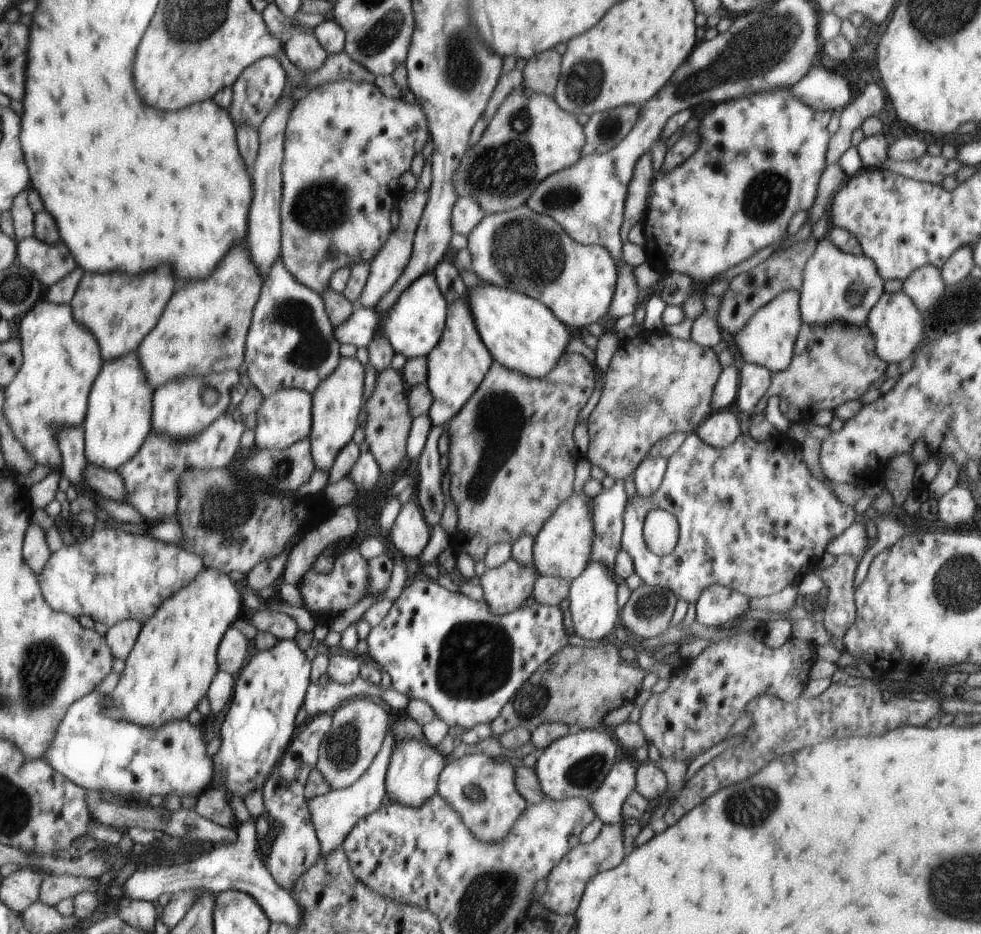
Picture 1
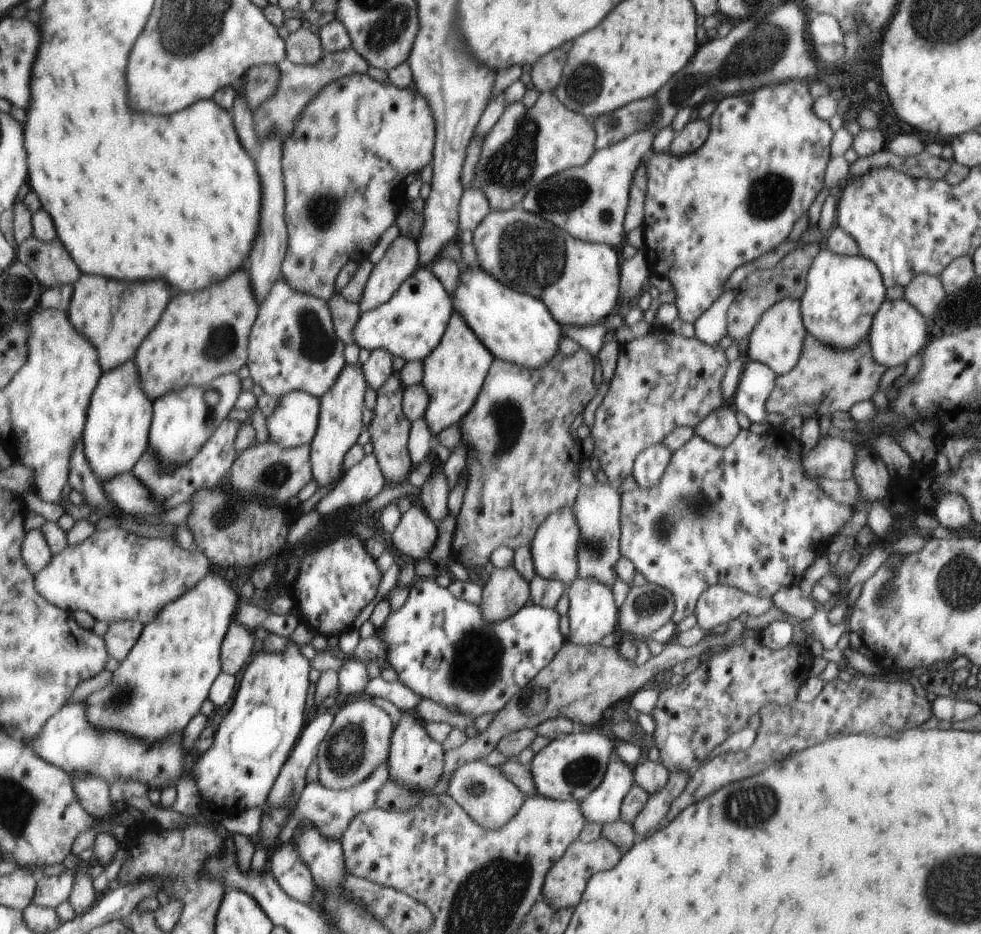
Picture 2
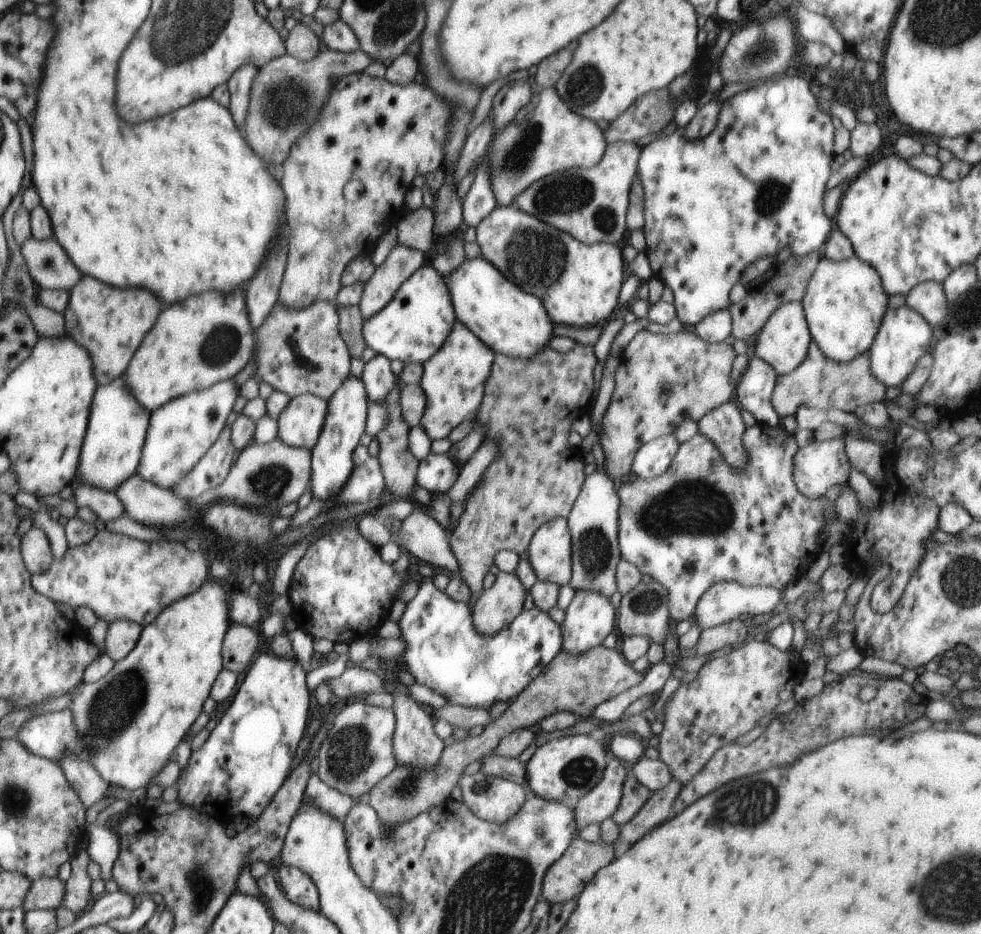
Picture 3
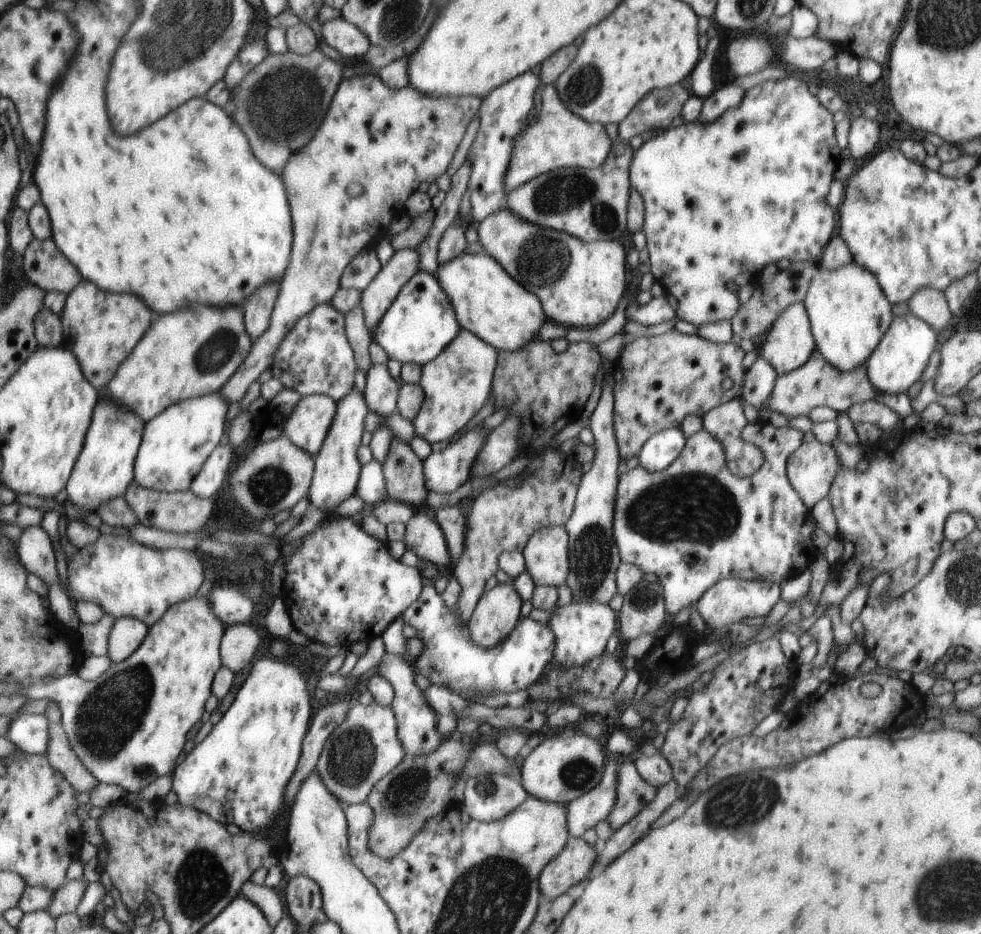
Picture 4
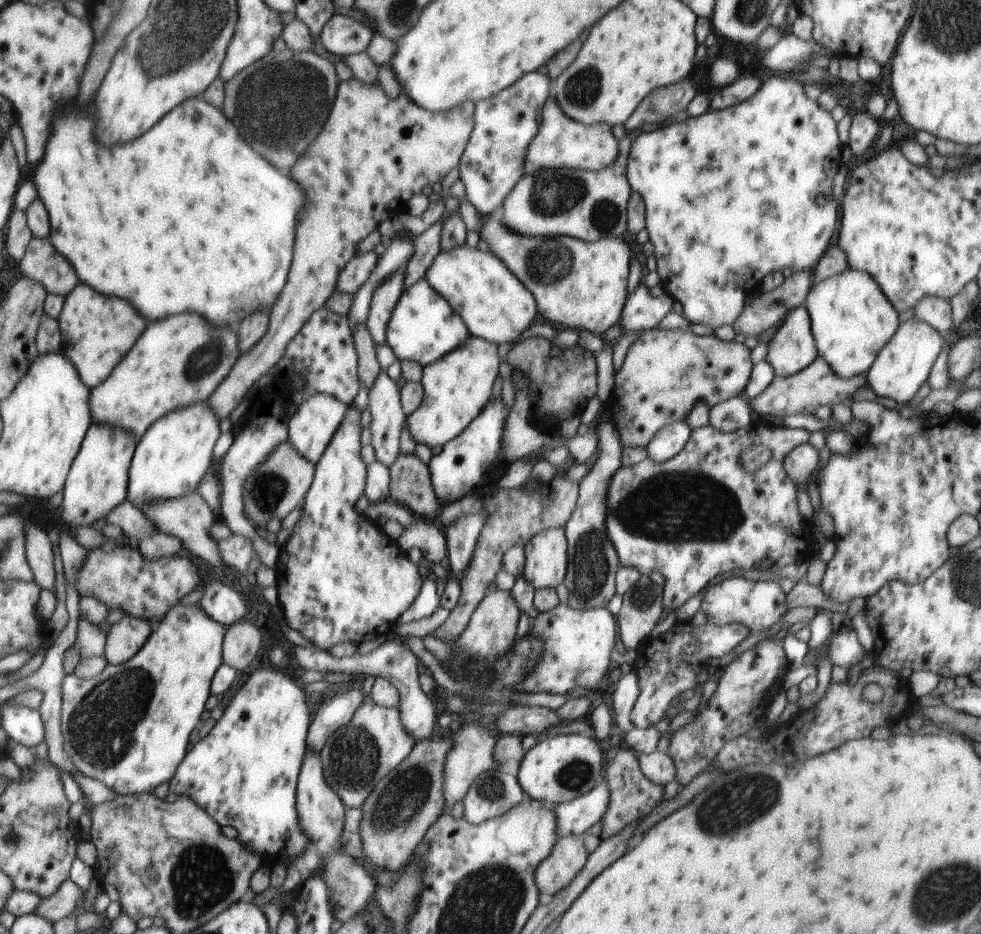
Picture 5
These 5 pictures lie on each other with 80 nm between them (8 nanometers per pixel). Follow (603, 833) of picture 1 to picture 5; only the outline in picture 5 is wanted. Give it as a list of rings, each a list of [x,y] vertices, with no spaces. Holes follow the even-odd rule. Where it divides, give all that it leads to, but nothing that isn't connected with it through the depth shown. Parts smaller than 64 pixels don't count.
[[[583,836],[560,837],[550,856],[539,864],[535,872],[540,894],[554,896],[565,889],[584,868],[588,857]]]

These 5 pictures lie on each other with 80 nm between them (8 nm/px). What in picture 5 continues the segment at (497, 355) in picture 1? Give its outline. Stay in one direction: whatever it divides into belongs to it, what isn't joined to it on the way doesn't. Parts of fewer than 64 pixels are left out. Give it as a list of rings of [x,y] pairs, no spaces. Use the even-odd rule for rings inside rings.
[[[466,244],[453,248],[448,252],[440,252],[430,265],[429,271],[424,278],[435,288],[448,304],[455,310],[456,314],[465,322],[469,328],[469,334],[474,335],[494,344],[518,343],[522,332],[537,323],[540,314],[534,295],[510,272],[509,268],[492,252],[482,252]]]

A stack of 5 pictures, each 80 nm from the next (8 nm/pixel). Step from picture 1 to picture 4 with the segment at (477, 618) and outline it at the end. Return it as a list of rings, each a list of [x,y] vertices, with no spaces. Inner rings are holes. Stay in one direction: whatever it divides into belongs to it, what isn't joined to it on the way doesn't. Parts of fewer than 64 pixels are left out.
[[[433,581],[424,582],[420,596],[403,612],[404,622],[416,628],[419,633],[418,637],[424,644],[422,652],[415,660],[415,672],[426,676],[432,685],[446,687],[468,702],[472,702],[470,698],[477,695],[488,696],[495,692],[510,694],[510,692],[518,692],[518,690],[527,690],[542,676],[547,664],[553,659],[555,636],[548,623],[542,624],[530,617],[518,619],[513,631],[508,636],[505,636],[498,644],[485,649],[471,639],[468,624],[455,612],[455,609],[446,606],[442,595],[434,589]]]

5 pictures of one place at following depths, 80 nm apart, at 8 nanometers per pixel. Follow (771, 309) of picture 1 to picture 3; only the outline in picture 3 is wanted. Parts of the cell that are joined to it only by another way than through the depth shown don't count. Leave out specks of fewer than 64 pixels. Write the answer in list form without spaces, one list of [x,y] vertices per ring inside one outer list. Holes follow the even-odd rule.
[[[801,301],[782,303],[760,329],[754,354],[772,366],[778,375],[785,375],[792,372],[806,358],[812,339]]]

